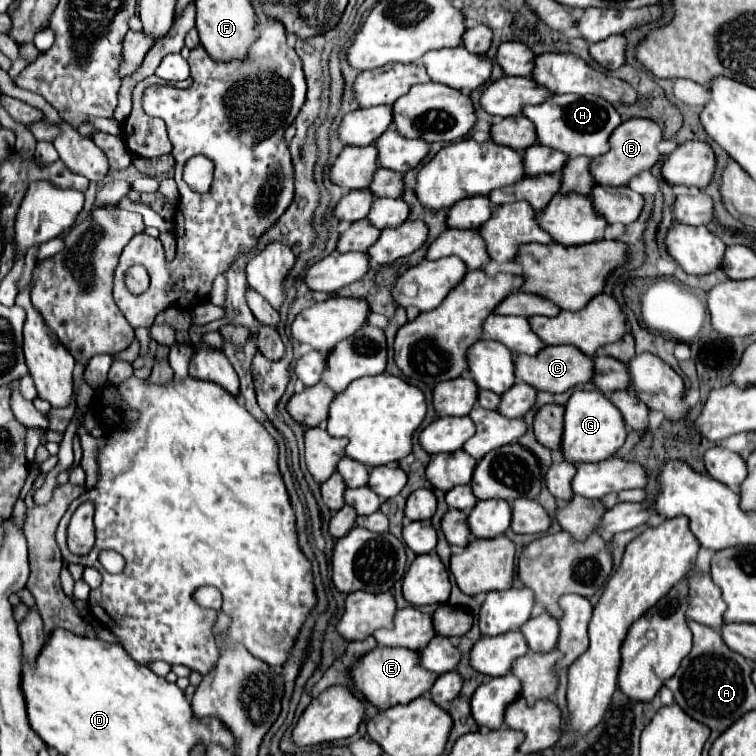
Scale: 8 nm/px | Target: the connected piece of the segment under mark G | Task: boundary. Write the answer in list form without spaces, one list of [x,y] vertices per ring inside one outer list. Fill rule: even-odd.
[[[598,389],[574,391],[566,403],[564,413],[564,435],[562,435],[562,453],[568,463],[586,463],[586,461],[604,461],[612,457],[626,439],[626,425],[620,419],[620,411],[608,403],[608,397]]]

